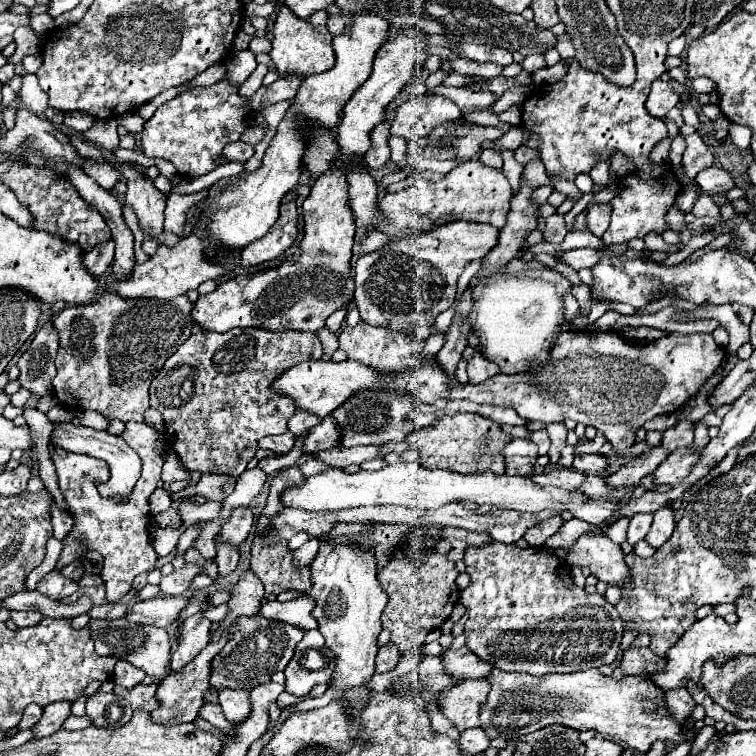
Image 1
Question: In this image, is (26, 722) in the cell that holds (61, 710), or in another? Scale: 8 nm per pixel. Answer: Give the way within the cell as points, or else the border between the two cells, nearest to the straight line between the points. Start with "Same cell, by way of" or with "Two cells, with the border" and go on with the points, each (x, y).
Two cells, with the border (31, 729), (35, 725), (39, 724), (39, 721), (42, 719), (43, 716), (44, 708)

